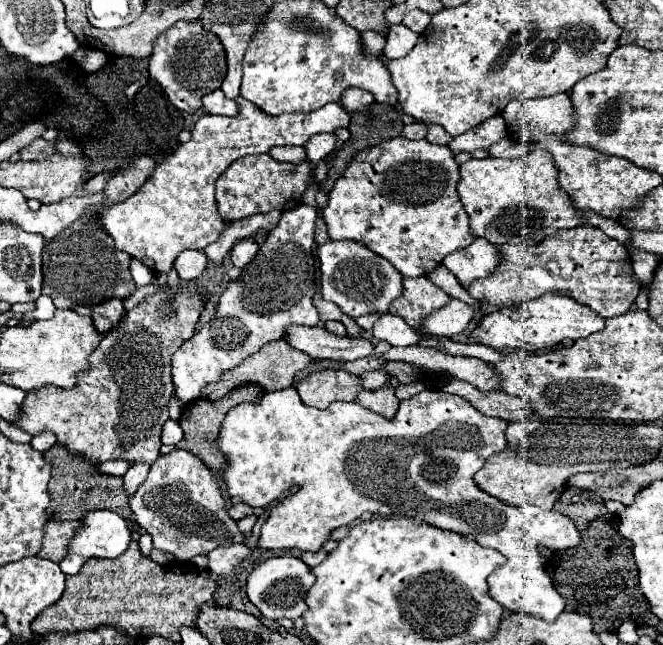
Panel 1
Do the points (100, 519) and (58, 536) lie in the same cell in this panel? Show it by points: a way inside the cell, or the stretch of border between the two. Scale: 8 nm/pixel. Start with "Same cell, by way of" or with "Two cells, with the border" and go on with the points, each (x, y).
Two cells, with the border (59, 563), (65, 558), (66, 545), (68, 543), (69, 537), (72, 537), (73, 533), (76, 533), (76, 530), (81, 526), (81, 521)

